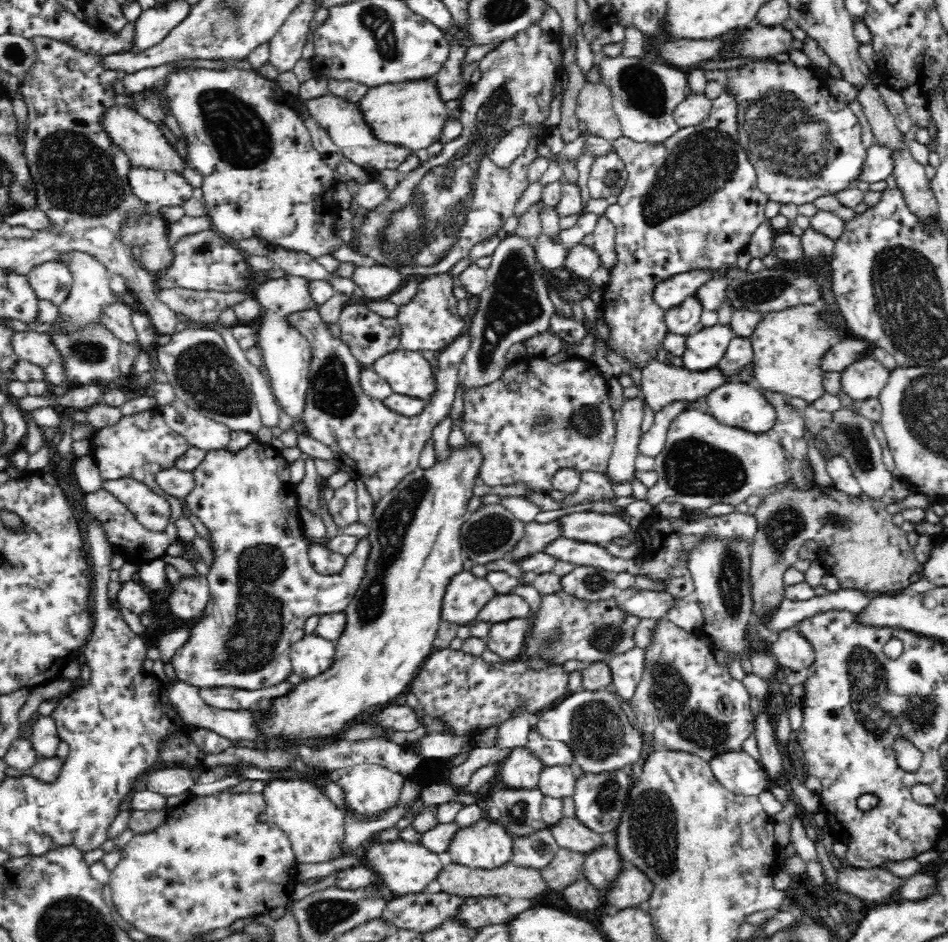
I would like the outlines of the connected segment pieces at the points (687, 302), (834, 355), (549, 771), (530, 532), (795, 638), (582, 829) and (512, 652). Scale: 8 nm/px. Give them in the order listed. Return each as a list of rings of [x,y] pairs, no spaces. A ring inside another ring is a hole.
[[[686,297],[678,306],[664,312],[664,325],[672,334],[687,336],[688,332],[700,322],[704,308],[696,297]]]
[[[845,339],[836,343],[822,358],[822,370],[842,372],[847,366],[864,358],[870,350],[870,344],[865,339]]]
[[[556,764],[542,769],[538,788],[543,794],[554,798],[572,797],[576,779],[570,770],[570,765]]]
[[[561,518],[547,524],[539,524],[536,521],[529,522],[525,524],[524,536],[515,547],[512,558],[516,561],[541,552],[541,549],[560,537],[562,537]]]
[[[794,627],[780,632],[778,640],[773,643],[770,651],[779,665],[786,666],[794,672],[806,670],[813,663],[812,645],[806,642],[804,636]]]
[[[563,816],[558,824],[547,828],[554,835],[556,843],[570,851],[588,854],[606,844],[601,834],[590,831],[576,818]]]
[[[529,618],[494,623],[486,637],[487,648],[505,661],[521,658],[530,628]]]

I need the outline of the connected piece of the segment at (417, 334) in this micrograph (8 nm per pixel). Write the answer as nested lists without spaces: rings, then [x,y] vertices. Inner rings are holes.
[[[441,273],[433,277],[428,277],[419,284],[416,296],[408,304],[402,304],[397,308],[396,319],[400,323],[401,333],[399,348],[402,351],[433,350],[442,351],[460,334],[463,334],[464,319],[458,313],[458,299],[453,295],[453,287],[457,285],[456,278],[450,277],[450,273]]]

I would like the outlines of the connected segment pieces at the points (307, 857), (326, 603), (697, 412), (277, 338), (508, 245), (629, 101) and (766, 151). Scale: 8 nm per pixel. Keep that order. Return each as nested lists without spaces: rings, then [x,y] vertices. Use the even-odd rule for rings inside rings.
[[[300,777],[292,779],[276,778],[266,782],[260,793],[264,797],[265,802],[264,817],[278,825],[285,832],[286,837],[288,837],[292,844],[291,847],[298,863],[315,864],[339,858],[343,855],[360,854],[363,852],[364,847],[361,847],[353,853],[343,854],[341,846],[345,838],[344,816],[346,813],[335,803],[332,803],[312,782]]]
[[[252,441],[246,448],[208,451],[204,460],[192,470],[193,486],[182,499],[188,515],[197,516],[210,532],[214,564],[206,576],[209,601],[201,616],[196,618],[188,640],[174,653],[171,663],[176,680],[198,689],[240,688],[260,691],[286,684],[292,674],[291,648],[302,640],[304,624],[315,615],[328,615],[347,610],[368,572],[372,542],[365,535],[356,538],[356,547],[345,558],[344,569],[336,575],[320,575],[314,571],[308,554],[309,546],[302,537],[298,517],[298,482],[292,478],[289,463],[280,449],[270,444]]]
[[[700,407],[687,408],[676,415],[668,426],[664,448],[654,459],[658,480],[649,488],[647,502],[653,506],[660,504],[664,498],[675,498],[675,502],[682,504],[687,511],[706,509],[716,503],[734,506],[746,501],[752,494],[764,494],[763,491],[788,478],[786,465],[789,458],[780,442],[772,441],[767,433],[752,433],[742,428],[724,426]]]
[[[294,275],[267,279],[256,288],[254,297],[258,299],[264,314],[260,330],[257,332],[257,346],[260,347],[262,354],[263,372],[270,381],[274,404],[280,406],[294,422],[300,424],[300,414],[304,412],[304,394],[309,385],[313,355],[308,339],[288,323],[286,316],[288,312],[315,308],[316,304],[308,293],[308,280]]]
[[[514,234],[506,236],[491,257],[491,264],[486,269],[487,285],[479,294],[479,305],[468,329],[472,344],[456,372],[456,385],[463,394],[498,380],[502,370],[511,364],[507,359],[510,346],[523,343],[538,332],[549,331],[549,322],[558,313],[548,297],[548,286],[542,279],[540,267],[536,266],[527,238]]]
[[[643,57],[597,58],[601,83],[612,94],[612,107],[618,116],[623,136],[634,141],[667,140],[679,128],[673,120],[673,109],[689,94],[688,73],[662,63],[652,63]]]
[[[760,60],[726,71],[724,92],[733,97],[737,106],[739,144],[757,172],[759,190],[772,203],[802,206],[814,203],[820,196],[835,195],[855,186],[867,157],[867,150],[862,146],[861,125],[848,104],[832,96],[826,82],[816,78],[809,67],[796,68],[789,60]]]

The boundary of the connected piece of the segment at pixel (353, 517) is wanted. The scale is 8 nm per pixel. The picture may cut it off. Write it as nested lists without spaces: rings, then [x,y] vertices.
[[[349,480],[344,486],[335,490],[333,497],[327,502],[328,510],[342,529],[358,520],[358,505],[355,480]]]

